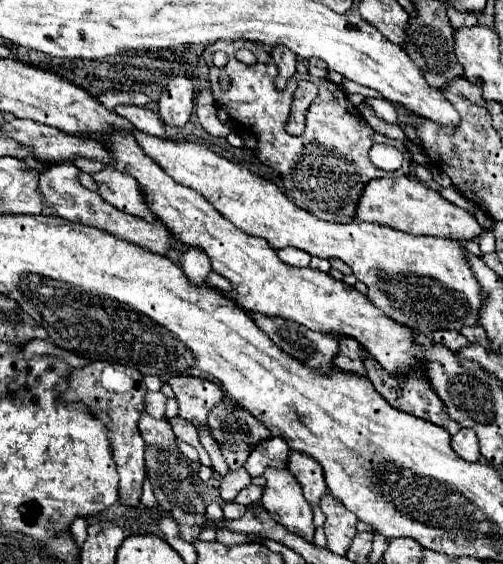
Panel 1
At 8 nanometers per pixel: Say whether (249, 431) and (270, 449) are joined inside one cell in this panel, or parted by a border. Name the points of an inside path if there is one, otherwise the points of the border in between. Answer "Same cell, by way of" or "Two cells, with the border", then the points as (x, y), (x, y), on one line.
Two cells, with the border (244, 466), (250, 451), (260, 441), (269, 439), (271, 436)

